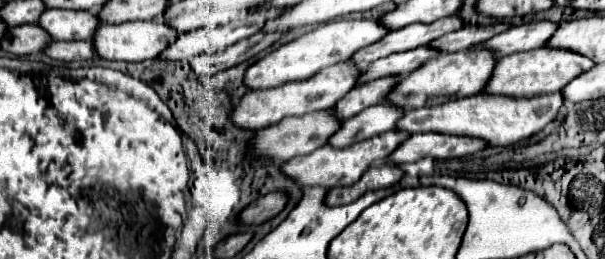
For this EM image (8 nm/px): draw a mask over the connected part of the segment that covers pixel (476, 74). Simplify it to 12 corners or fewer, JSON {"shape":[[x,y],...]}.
{"shape":[[489,50],[437,54],[401,78],[387,102],[401,110],[479,94]]}

